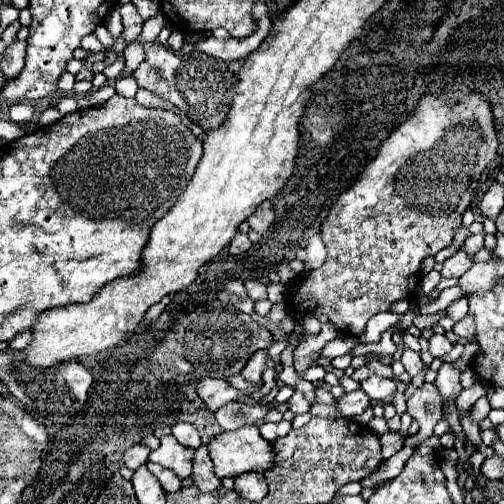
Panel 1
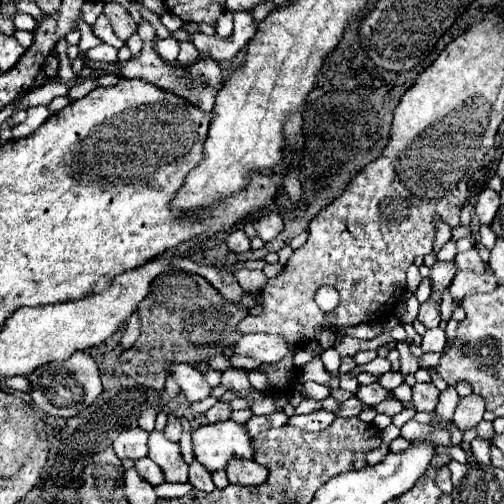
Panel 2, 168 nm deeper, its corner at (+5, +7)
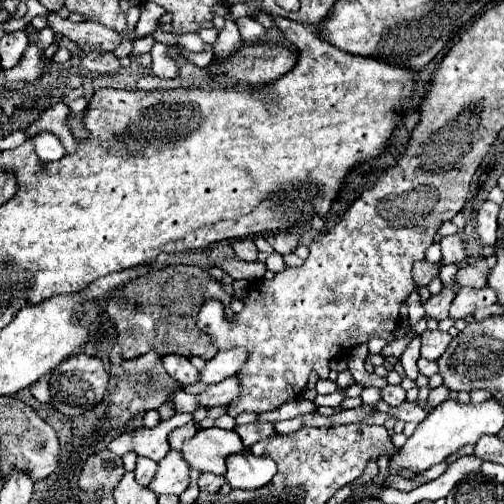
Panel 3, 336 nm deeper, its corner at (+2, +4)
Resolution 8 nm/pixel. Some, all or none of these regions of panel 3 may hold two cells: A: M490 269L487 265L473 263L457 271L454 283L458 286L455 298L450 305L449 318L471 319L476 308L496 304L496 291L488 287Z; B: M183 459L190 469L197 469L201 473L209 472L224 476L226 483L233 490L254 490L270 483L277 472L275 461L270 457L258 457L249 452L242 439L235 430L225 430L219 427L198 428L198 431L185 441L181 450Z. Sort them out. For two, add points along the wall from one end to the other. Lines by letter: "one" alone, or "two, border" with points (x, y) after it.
A: two, border (458, 286), (473, 286), (487, 286)
B: two, border (248, 451), (233, 453), (225, 460), (224, 476)

